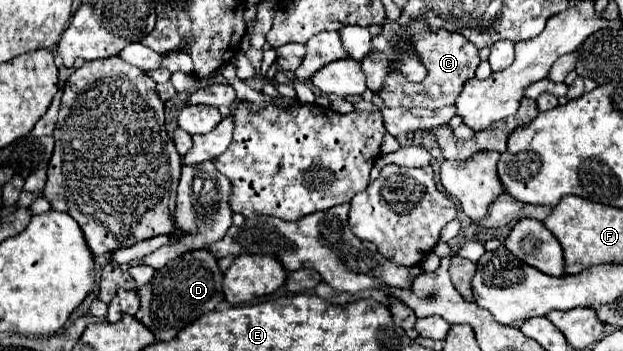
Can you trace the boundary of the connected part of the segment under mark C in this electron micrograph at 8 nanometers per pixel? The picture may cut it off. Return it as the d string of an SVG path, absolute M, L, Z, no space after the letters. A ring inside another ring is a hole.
M422 25L414 31L412 43L414 43L416 57L422 61L428 75L422 83L410 83L402 77L402 73L398 73L396 61L390 59L390 63L388 63L390 75L386 77L386 81L380 89L380 97L382 97L384 105L386 107L422 107L422 109L440 109L444 105L454 105L458 93L462 91L462 85L470 77L474 77L476 67L480 65L478 49L460 33L446 31L446 29L434 31L428 25Z

